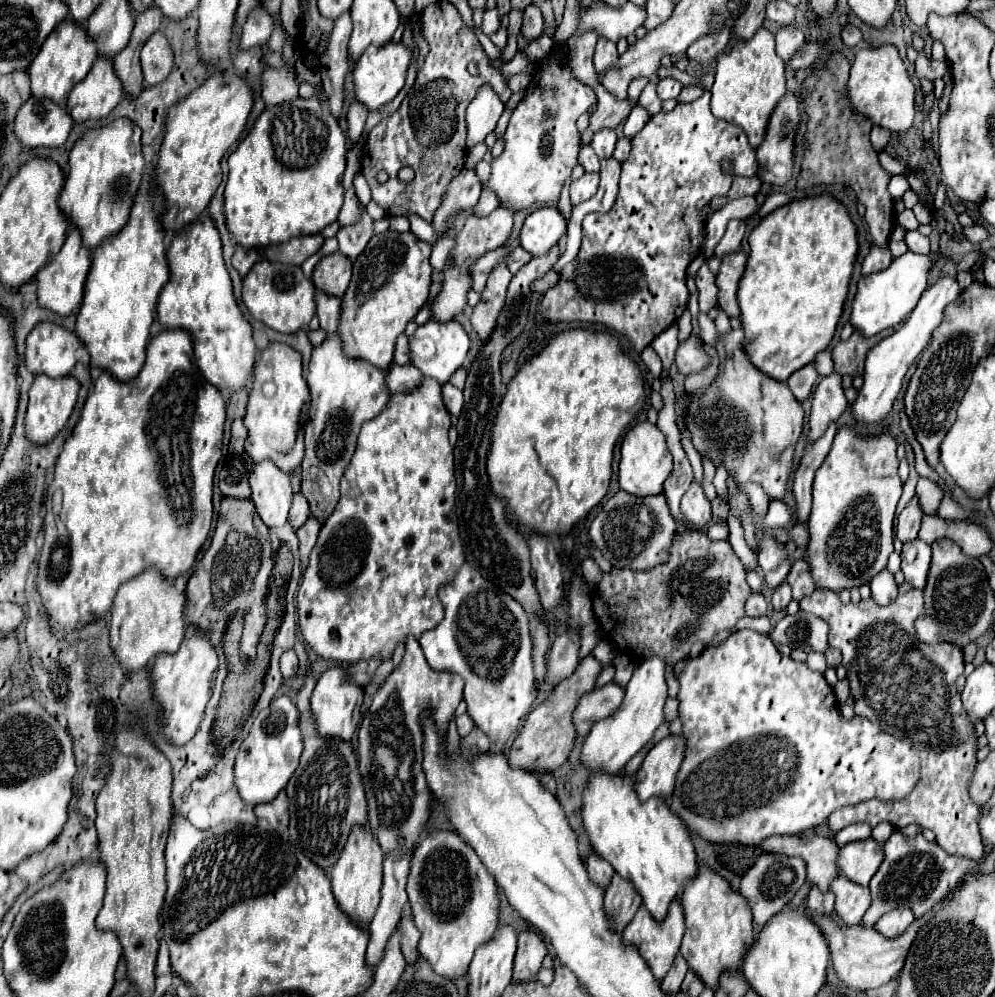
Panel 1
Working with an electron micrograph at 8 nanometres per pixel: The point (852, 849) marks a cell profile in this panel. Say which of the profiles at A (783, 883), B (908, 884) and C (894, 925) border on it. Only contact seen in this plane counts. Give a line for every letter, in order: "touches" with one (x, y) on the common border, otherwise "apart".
A: apart
B: touches (878, 866)
C: apart

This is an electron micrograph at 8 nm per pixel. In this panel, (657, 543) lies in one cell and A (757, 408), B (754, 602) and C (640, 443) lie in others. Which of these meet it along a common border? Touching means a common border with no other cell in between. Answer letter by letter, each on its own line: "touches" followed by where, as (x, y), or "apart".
A: apart
B: apart
C: touches (637, 495)

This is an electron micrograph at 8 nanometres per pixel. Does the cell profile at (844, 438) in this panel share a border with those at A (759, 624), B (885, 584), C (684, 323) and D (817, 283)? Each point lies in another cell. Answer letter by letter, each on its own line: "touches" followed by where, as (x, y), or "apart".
A: apart
B: touches (876, 575)
C: apart
D: apart

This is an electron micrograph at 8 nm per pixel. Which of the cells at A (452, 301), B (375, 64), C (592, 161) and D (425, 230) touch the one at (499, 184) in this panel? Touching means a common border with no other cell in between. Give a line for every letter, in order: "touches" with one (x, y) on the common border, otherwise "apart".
A: touches (508, 207)
B: apart
C: touches (578, 153)
D: apart

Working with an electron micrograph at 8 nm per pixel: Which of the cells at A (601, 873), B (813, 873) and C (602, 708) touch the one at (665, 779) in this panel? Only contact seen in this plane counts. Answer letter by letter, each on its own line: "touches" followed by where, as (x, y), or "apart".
A: apart
B: apart
C: apart

